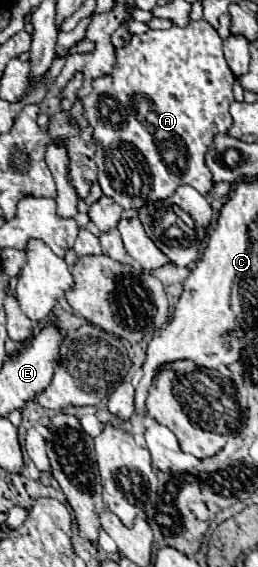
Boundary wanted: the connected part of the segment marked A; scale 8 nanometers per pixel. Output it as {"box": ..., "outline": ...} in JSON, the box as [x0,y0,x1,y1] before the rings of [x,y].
{"box":[81,20,235,210],"outline":[[[197,20],[197,22],[189,22],[185,28],[179,26],[171,26],[167,30],[147,30],[145,34],[133,36],[131,42],[123,48],[117,48],[115,52],[115,66],[113,72],[101,78],[93,80],[93,90],[91,94],[87,94],[81,104],[83,104],[83,116],[89,122],[89,126],[93,128],[93,138],[97,142],[97,154],[95,154],[95,164],[97,164],[97,182],[103,190],[105,196],[113,198],[117,204],[121,204],[125,210],[127,208],[141,208],[147,202],[155,202],[161,198],[169,198],[169,194],[173,194],[173,190],[181,184],[189,184],[193,186],[197,192],[207,194],[207,190],[211,188],[211,178],[209,178],[209,170],[205,166],[205,150],[209,148],[209,142],[213,142],[215,134],[225,134],[227,128],[231,126],[231,116],[229,116],[229,104],[233,102],[233,82],[235,76],[229,70],[225,58],[223,58],[223,44],[221,38],[217,34],[217,30],[207,24],[205,20]]]}

